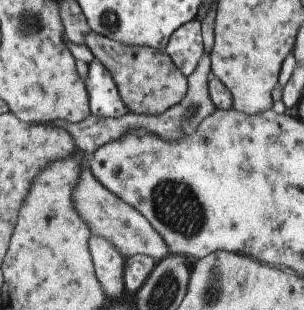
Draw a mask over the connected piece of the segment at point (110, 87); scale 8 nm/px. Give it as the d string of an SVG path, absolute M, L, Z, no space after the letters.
M93 58L88 63L87 78L84 79L90 103L90 113L104 118L120 118L131 114L123 103L110 71Z

